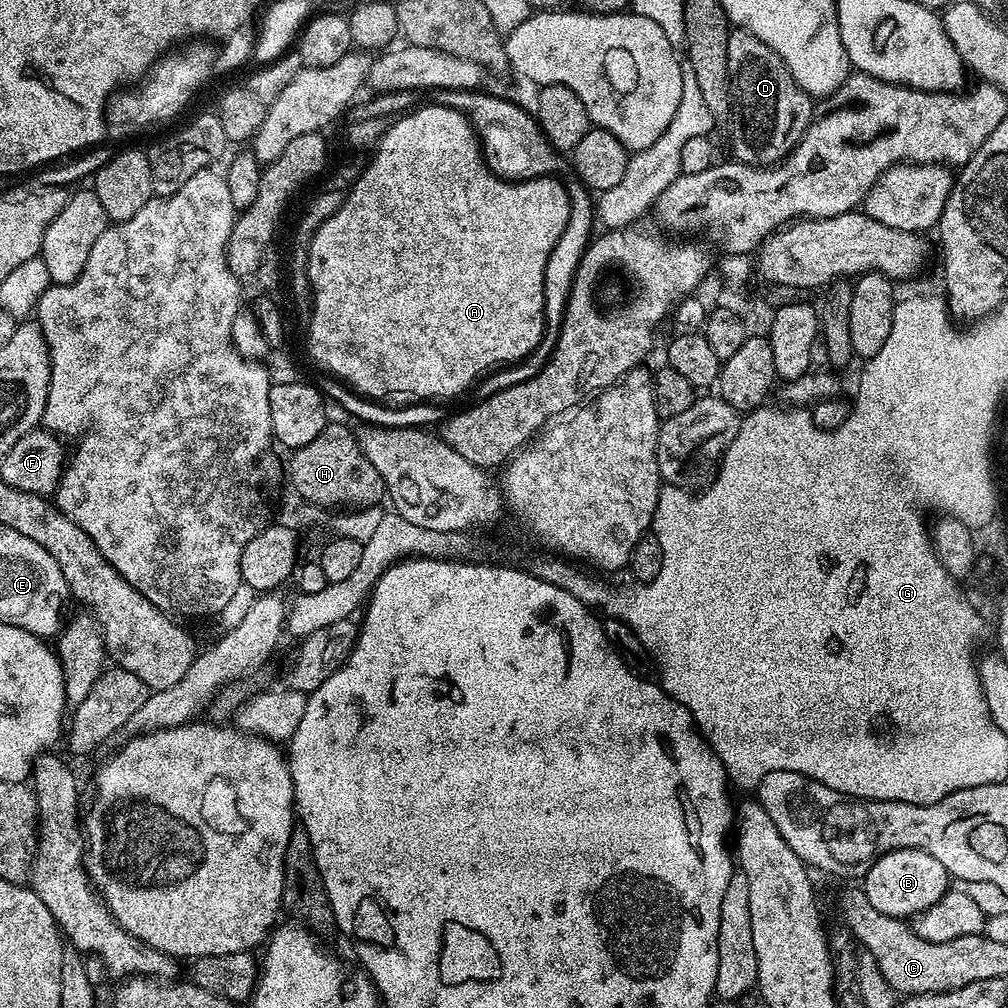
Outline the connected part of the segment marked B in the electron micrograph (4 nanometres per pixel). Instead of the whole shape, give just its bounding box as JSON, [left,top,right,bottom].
[862,848,950,918]

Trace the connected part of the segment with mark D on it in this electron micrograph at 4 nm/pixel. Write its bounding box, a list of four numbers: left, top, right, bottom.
[726,30,814,166]

